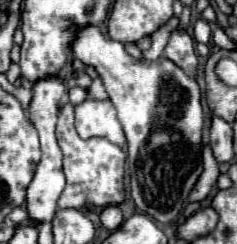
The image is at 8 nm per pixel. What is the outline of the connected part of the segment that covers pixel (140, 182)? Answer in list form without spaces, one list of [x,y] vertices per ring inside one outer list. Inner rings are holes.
[[[94,24],[76,28],[70,48],[74,58],[84,66],[96,68],[118,110],[118,120],[126,134],[130,194],[136,208],[160,224],[174,222],[190,190],[204,172],[200,164],[204,112],[196,80],[164,56],[154,62],[134,60],[122,44],[104,38],[102,30]],[[174,132],[180,136],[172,136]]]

